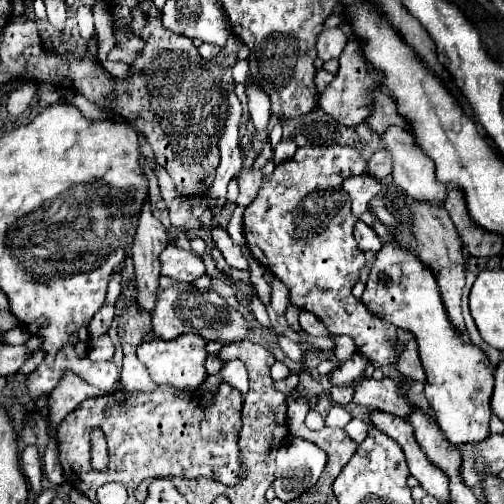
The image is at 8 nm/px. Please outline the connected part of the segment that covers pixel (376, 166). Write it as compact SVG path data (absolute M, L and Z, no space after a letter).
M377 150L367 162L367 174L379 180L387 180L391 176L391 160L385 150Z

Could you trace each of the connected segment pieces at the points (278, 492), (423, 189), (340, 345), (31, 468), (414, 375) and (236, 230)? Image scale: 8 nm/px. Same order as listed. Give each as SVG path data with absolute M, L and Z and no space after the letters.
M303 438L285 440L275 458L275 496L283 502L299 498L315 486L327 466L327 454Z
M389 126L381 138L383 138L383 148L393 158L393 184L411 198L427 200L433 206L441 206L447 196L445 186L435 180L435 164L431 164L431 160L417 146L413 146L413 136L407 134L407 130L399 130L399 126Z
M338 335L335 342L337 342L337 348L335 348L334 353L340 362L347 361L357 351L353 339L347 335Z
M27 446L21 454L21 468L23 468L23 474L25 478L29 480L31 484L31 490L35 494L41 494L43 488L41 488L41 460L39 460L39 452L35 446Z
M409 338L405 342L403 354L399 354L397 362L395 362L395 370L409 380L425 380L425 372L417 354L417 342L413 338Z
M237 206L227 226L227 231L229 232L229 235L231 236L232 240L240 246L246 244L242 220L244 210L245 208Z

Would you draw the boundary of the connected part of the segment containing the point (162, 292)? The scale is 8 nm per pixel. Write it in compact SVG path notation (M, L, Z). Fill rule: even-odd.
M159 278L159 290L157 290L157 304L151 312L151 332L161 340L177 338L179 334L195 332L203 336L207 342L221 342L229 344L233 340L243 340L251 334L249 322L243 318L243 314L235 308L231 308L225 298L221 298L215 290L197 290L191 284L175 282L173 278Z

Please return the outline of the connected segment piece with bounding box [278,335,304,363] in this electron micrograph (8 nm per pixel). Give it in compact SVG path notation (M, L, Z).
M280 335L278 337L278 343L287 356L296 362L302 363L304 357L302 356L302 351L296 342L287 336Z

